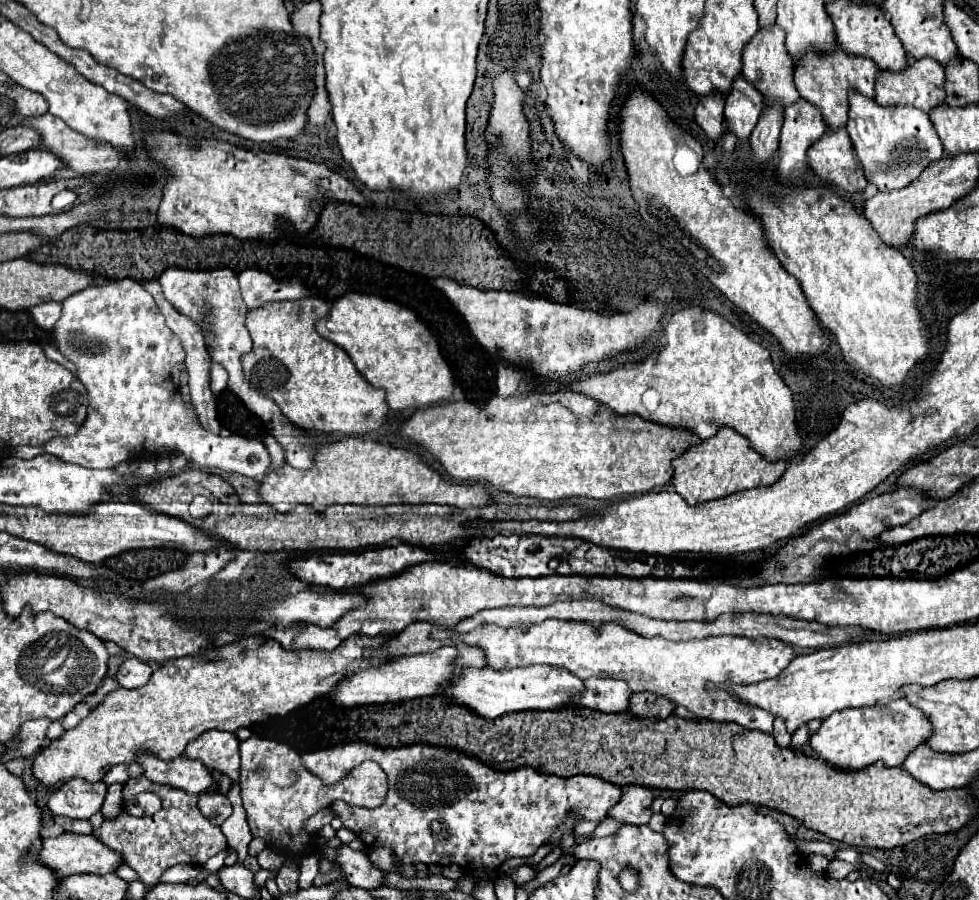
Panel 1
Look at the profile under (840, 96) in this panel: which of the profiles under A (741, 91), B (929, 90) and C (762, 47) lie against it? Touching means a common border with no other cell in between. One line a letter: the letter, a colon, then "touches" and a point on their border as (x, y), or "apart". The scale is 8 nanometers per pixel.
A: apart
B: touches (874, 85)
C: touches (795, 84)

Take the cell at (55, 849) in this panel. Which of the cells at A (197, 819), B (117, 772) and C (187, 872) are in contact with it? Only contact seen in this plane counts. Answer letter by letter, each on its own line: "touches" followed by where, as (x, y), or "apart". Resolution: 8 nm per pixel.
A: touches (108, 847)
B: apart
C: apart

